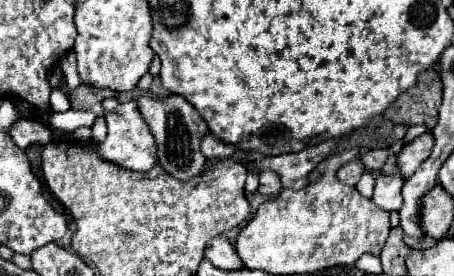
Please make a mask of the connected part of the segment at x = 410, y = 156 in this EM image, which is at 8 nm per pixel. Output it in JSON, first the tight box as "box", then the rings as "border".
{"box":[398,133,434,179],"border":[[[424,133],[410,141],[398,155],[398,165],[400,165],[400,175],[404,179],[410,179],[410,175],[424,163],[424,159],[430,157],[430,151],[434,147],[434,135]]]}

